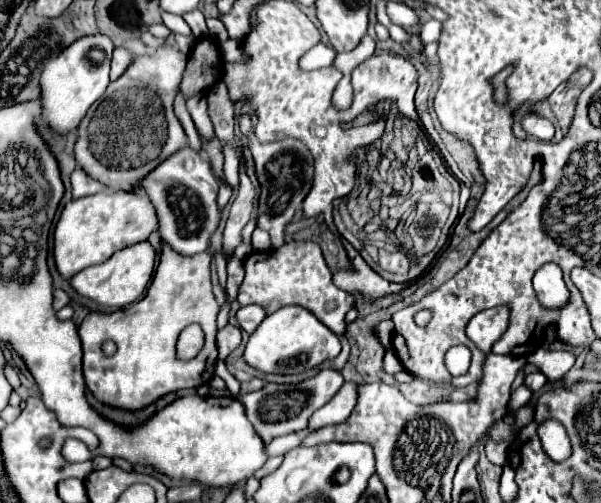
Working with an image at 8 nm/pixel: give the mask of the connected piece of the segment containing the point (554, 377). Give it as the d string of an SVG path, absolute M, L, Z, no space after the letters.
M538 348L528 356L528 362L542 368L548 382L558 382L574 364L574 354L570 352L552 352L548 348Z

